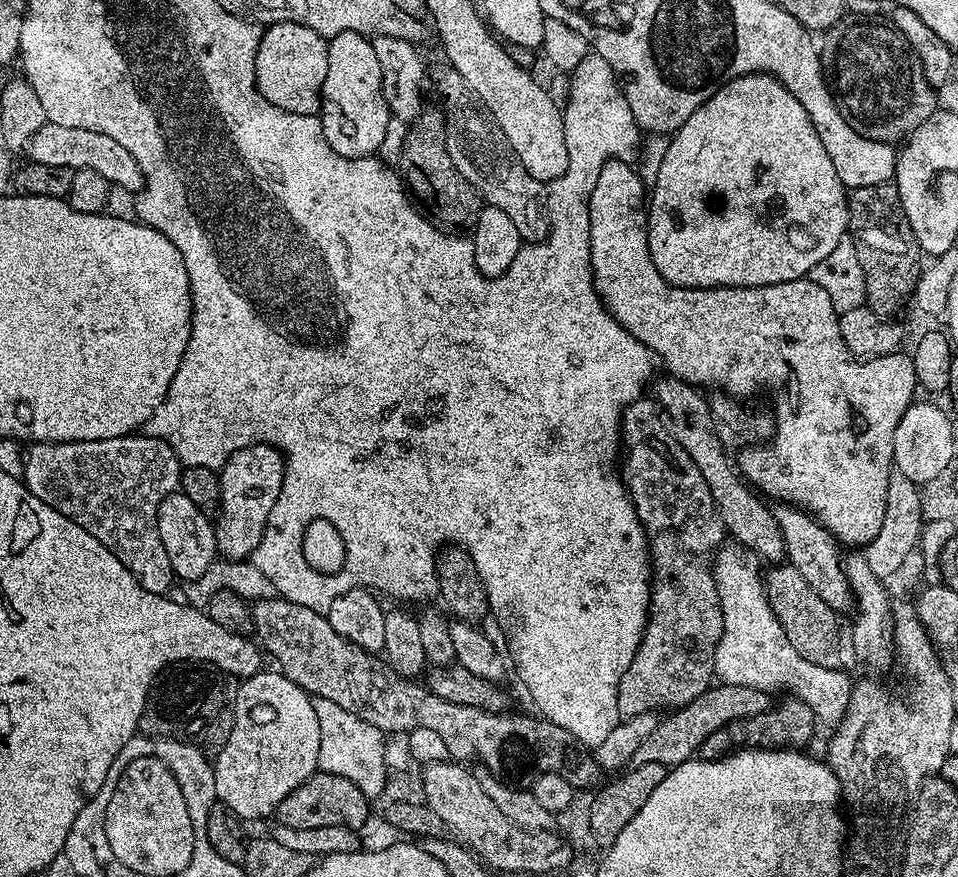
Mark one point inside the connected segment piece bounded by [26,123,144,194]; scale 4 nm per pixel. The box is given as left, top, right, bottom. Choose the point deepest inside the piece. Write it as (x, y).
(70, 146)

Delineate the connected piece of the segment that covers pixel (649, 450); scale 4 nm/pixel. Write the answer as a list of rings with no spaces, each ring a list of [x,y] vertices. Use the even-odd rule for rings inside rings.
[[[641,398],[625,408],[622,421],[622,479],[649,539],[652,569],[648,625],[640,639],[640,649],[636,651],[638,658],[624,678],[618,701],[618,710],[624,718],[643,712],[655,713],[658,708],[675,709],[694,702],[694,698],[713,687],[716,651],[724,633],[724,615],[716,589],[716,576],[712,573],[714,557],[726,540],[724,524],[714,506],[714,498],[710,498],[710,486],[706,486],[702,470],[694,466],[690,454],[686,454],[671,432],[664,436],[670,430],[665,417],[656,420],[656,416],[652,416],[660,412],[659,404]]]

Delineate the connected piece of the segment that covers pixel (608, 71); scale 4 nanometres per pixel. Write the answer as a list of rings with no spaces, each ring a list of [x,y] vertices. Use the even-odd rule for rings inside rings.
[[[586,55],[571,73],[570,96],[562,111],[568,165],[572,162],[572,148],[576,148],[576,188],[594,188],[602,166],[609,160],[628,162],[633,159],[631,156],[642,134],[636,126],[633,110],[619,86],[615,72],[601,56]],[[584,90],[586,106],[584,106]]]

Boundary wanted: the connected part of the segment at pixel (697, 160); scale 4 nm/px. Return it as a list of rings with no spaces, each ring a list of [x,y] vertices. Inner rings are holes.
[[[751,72],[748,76],[739,76],[729,80],[710,99],[702,102],[702,106],[698,106],[698,110],[694,110],[694,114],[690,114],[690,118],[686,118],[682,127],[671,133],[669,140],[672,141],[669,142],[668,149],[665,150],[664,157],[661,158],[660,165],[656,168],[656,189],[653,192],[651,189],[650,199],[646,204],[650,258],[654,262],[658,274],[662,274],[662,278],[666,278],[666,282],[670,282],[679,288],[753,288],[754,286],[770,286],[771,284],[790,282],[791,280],[803,280],[807,277],[811,268],[818,266],[818,262],[822,262],[822,258],[826,258],[826,254],[830,254],[830,250],[834,250],[834,246],[838,246],[838,242],[845,239],[846,233],[849,231],[849,193],[838,178],[838,170],[834,170],[834,162],[830,162],[830,154],[826,154],[826,146],[822,146],[822,138],[818,134],[818,130],[814,130],[814,122],[810,122],[810,114],[806,114],[802,102],[798,102],[798,98],[794,98],[794,94],[790,94],[790,90],[786,90],[786,86],[782,86],[782,82],[778,82],[773,76],[766,76],[763,72]]]

